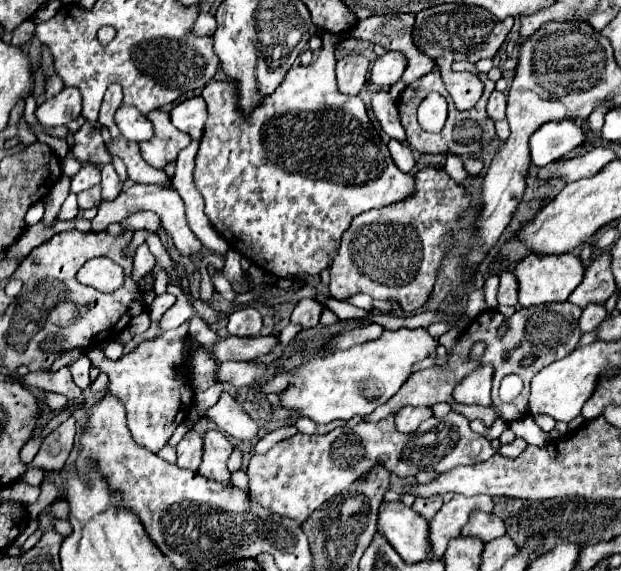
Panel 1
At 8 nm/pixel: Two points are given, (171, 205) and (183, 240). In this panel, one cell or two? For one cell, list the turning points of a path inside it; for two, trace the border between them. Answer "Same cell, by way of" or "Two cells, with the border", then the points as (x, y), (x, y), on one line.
Same cell, by way of (171, 223)

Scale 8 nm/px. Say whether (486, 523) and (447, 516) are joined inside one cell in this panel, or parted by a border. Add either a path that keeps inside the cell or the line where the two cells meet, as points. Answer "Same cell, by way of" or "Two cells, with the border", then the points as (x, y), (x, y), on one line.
Two cells, with the border (461, 535), (461, 530), (463, 529), (463, 526), (469, 521), (469, 516), (471, 515), (472, 511), (480, 510), (483, 512), (492, 513)

